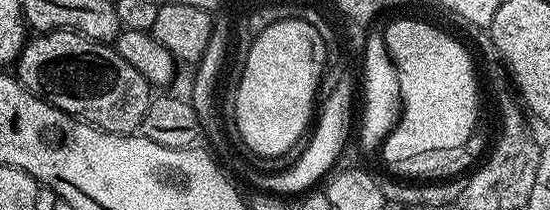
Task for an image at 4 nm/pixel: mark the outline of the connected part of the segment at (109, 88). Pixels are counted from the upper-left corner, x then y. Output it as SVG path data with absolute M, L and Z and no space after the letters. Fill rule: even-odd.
M47 30L31 37L23 46L16 63L16 77L31 94L46 99L66 114L106 130L110 134L133 134L142 125L144 112L150 106L152 87L149 82L118 54L113 45L105 42L93 42L83 34L71 30Z

